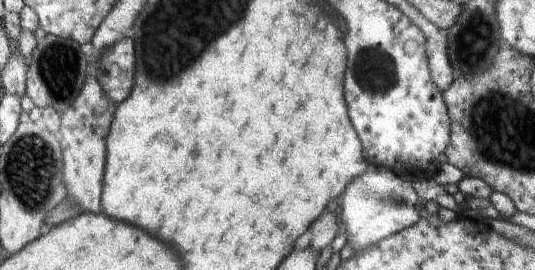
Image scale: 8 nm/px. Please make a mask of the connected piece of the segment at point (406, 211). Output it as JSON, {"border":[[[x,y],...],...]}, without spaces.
{"border":[[[369,164],[368,168],[359,177],[356,177],[347,185],[347,189],[340,198],[339,217],[347,231],[347,242],[352,242],[356,251],[370,248],[371,244],[377,244],[378,241],[412,226],[417,220],[421,219],[423,214],[421,211],[417,211],[417,202],[421,202],[421,199],[413,189],[412,183],[392,171],[378,168],[373,164]]]}

